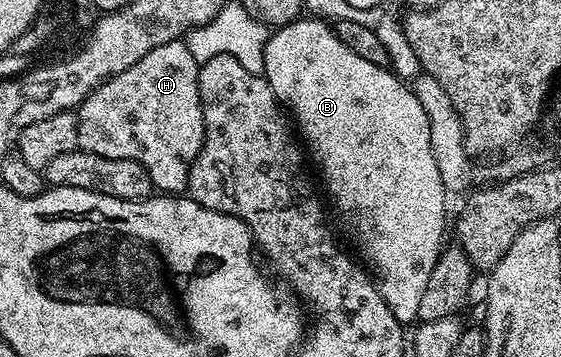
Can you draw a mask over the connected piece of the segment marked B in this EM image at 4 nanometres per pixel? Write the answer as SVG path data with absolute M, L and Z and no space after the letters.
M319 17L298 18L269 34L262 75L276 94L276 100L290 115L292 110L291 118L294 123L296 118L295 126L298 131L300 126L303 142L306 147L308 142L307 150L310 155L312 150L324 174L328 195L341 221L356 238L361 253L368 258L367 266L374 272L374 282L386 305L390 305L390 313L398 317L401 325L415 324L422 292L430 281L430 273L434 273L434 265L445 242L446 192L430 145L430 121L426 109L422 109L411 86L399 79L395 71L370 65L370 61L358 57L358 53L347 47L336 36L335 30Z

